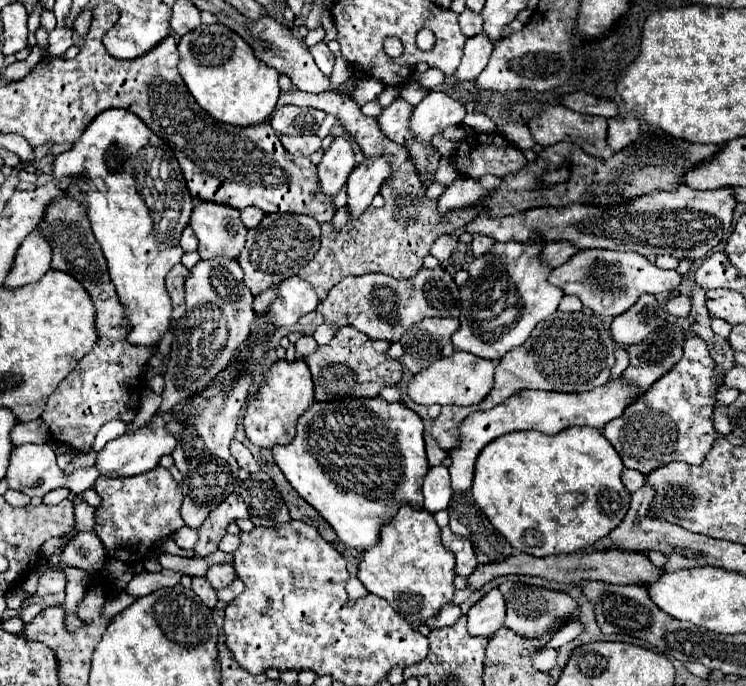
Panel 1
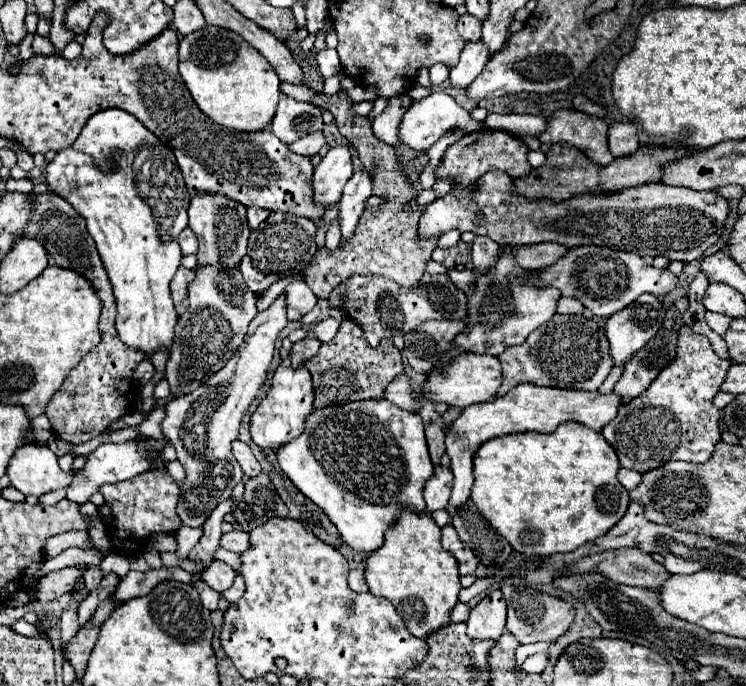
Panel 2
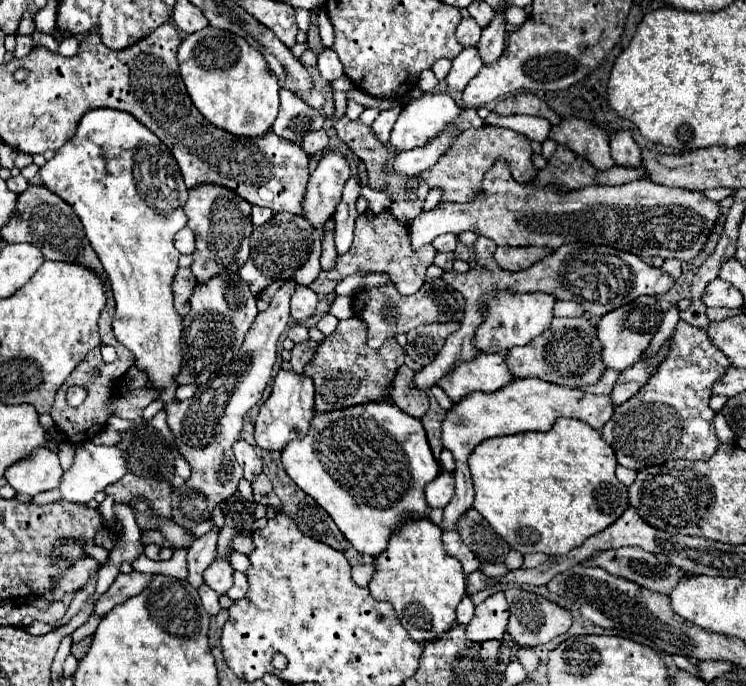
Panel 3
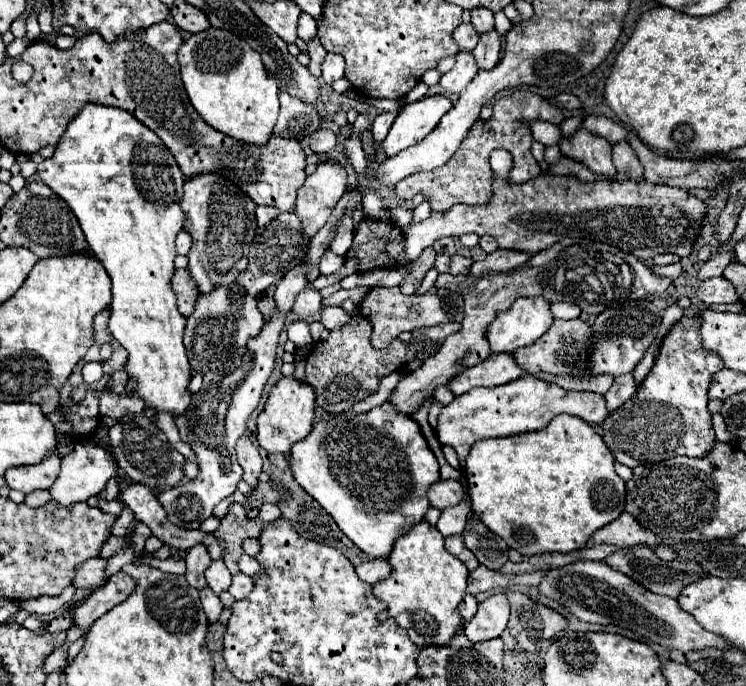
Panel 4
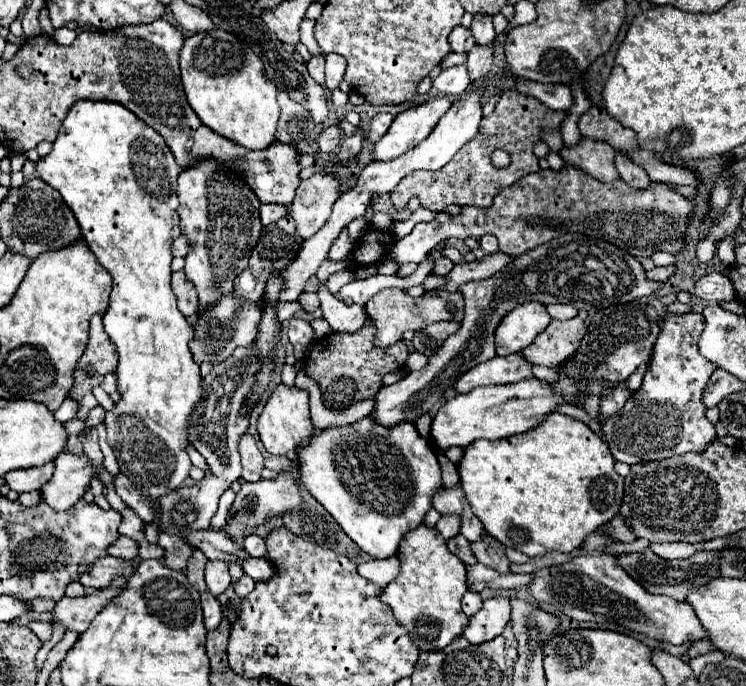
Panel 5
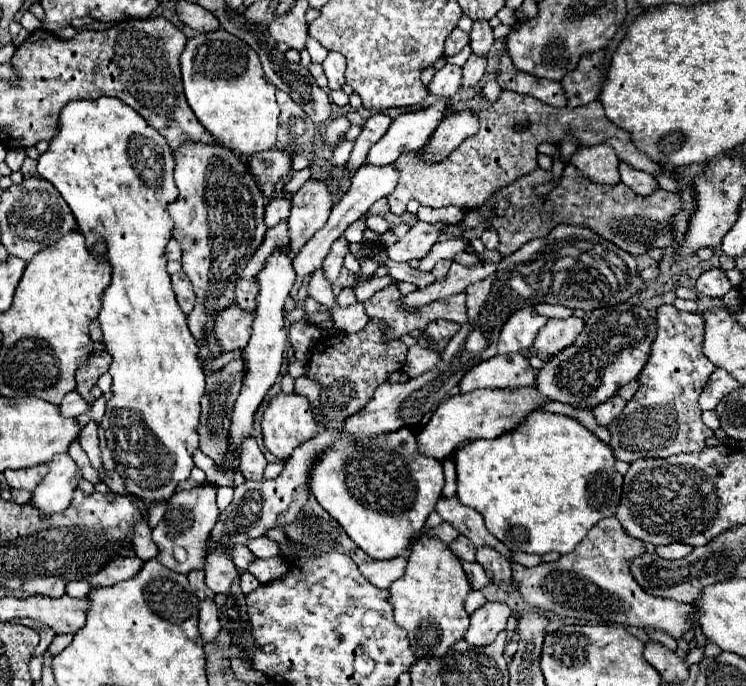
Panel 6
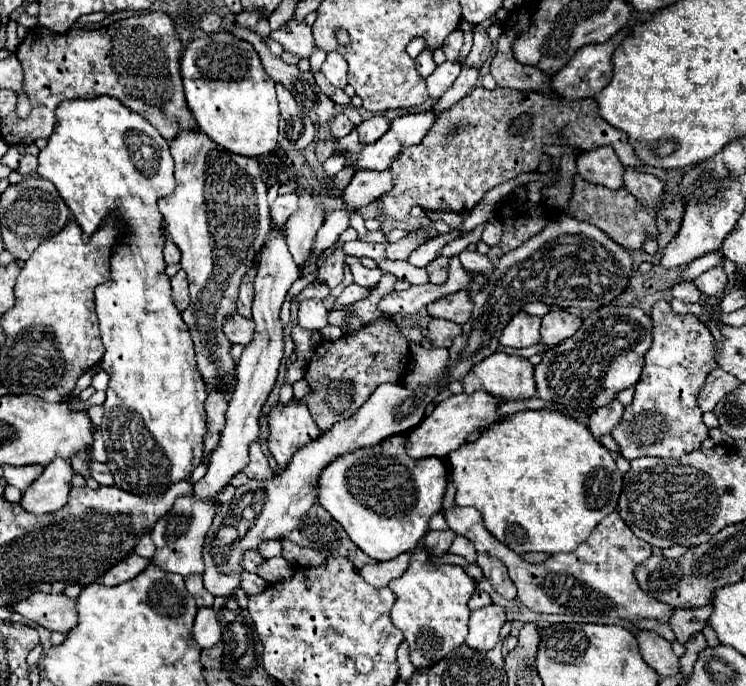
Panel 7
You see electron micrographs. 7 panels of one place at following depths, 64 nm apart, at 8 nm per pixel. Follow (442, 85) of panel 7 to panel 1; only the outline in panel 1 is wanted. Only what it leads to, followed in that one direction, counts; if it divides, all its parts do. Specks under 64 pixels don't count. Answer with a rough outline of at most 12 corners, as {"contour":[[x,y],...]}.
{"contour":[[486,32],[466,40],[458,80],[476,80],[492,54]]}

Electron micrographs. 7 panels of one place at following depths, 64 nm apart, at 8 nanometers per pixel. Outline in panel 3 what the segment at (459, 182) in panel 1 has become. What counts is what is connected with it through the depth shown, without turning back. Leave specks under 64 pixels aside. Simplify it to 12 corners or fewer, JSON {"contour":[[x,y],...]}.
{"contour":[[494,164],[468,204],[410,226],[418,250],[464,230],[498,246],[590,242],[692,260],[720,218],[702,192],[562,194]]}

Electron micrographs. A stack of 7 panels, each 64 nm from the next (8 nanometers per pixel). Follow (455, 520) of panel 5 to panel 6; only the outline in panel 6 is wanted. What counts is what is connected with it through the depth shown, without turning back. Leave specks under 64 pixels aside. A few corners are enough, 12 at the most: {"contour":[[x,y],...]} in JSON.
{"contour":[[448,522],[426,530],[428,536],[438,536],[444,544],[456,540],[456,528]]}

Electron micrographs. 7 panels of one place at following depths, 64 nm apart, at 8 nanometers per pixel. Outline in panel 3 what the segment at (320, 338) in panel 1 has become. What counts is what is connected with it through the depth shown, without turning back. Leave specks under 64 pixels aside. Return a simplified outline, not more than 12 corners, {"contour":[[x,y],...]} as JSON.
{"contour":[[324,314],[318,328],[326,338],[336,330],[338,318]]}

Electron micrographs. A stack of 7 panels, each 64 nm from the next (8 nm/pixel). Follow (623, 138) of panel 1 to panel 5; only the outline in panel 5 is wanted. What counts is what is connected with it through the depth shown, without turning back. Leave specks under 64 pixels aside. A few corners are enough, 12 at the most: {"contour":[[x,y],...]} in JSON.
{"contour":[[616,152],[620,178],[634,188],[648,188],[650,180],[624,152]]}

